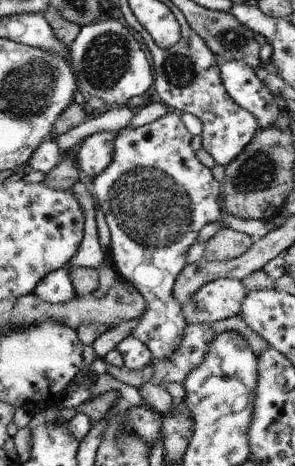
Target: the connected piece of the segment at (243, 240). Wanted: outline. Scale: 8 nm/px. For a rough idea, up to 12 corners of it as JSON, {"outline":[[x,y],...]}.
{"outline":[[222,227],[204,243],[209,261],[243,255],[254,239]]}

